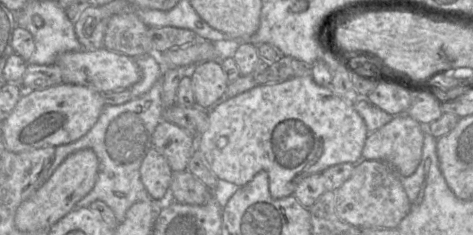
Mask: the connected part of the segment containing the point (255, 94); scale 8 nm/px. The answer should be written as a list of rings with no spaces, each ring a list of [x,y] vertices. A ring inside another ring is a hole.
[[[311,75],[299,76],[280,83],[258,84],[254,88],[233,98],[223,98],[208,111],[208,126],[197,138],[197,149],[203,154],[209,170],[218,180],[227,181],[242,187],[250,182],[260,171],[268,173],[269,192],[275,199],[293,195],[297,184],[306,176],[322,173],[327,168],[340,163],[356,164],[362,159],[362,150],[368,136],[368,130],[363,118],[355,110],[354,105],[337,95],[329,86],[318,85]]]

